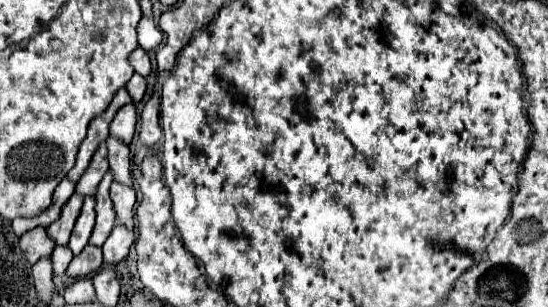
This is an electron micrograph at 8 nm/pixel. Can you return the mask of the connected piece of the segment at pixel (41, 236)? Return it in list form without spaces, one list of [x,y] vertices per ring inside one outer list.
[[[42,226],[28,230],[24,236],[20,236],[20,248],[26,254],[30,264],[34,264],[42,256],[50,256],[54,246],[56,246],[54,240],[48,236],[46,228],[42,228]]]

